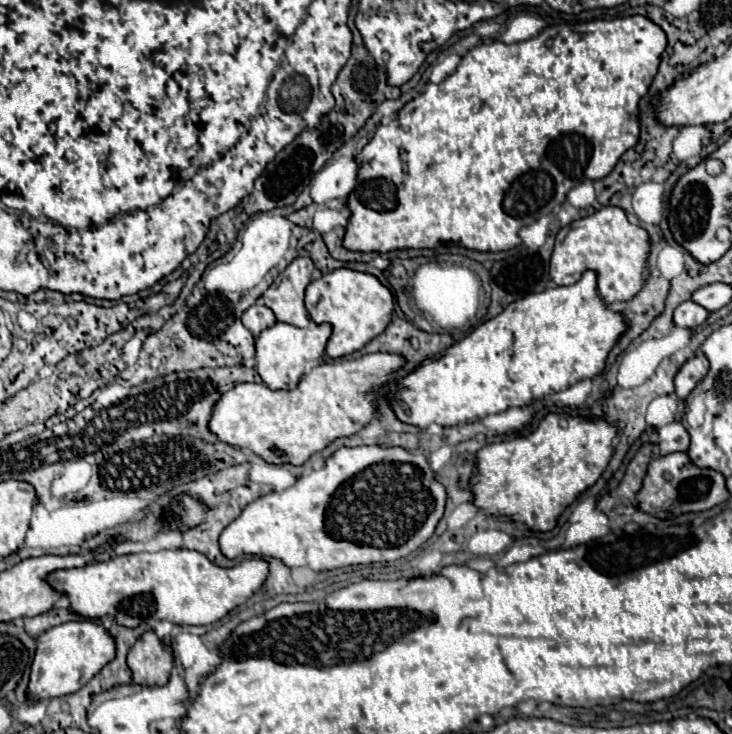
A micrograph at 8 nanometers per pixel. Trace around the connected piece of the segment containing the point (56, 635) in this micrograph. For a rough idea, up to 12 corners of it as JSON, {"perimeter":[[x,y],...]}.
{"perimeter":[[92,622],[36,636],[28,700],[80,690],[116,648]]}

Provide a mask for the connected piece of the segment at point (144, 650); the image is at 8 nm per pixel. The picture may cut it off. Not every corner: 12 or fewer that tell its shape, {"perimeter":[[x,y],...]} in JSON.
{"perimeter":[[150,630],[126,656],[132,682],[164,686],[172,656]]}

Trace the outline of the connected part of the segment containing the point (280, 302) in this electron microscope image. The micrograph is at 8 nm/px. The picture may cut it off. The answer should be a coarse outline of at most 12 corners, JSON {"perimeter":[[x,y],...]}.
{"perimeter":[[296,258],[264,292],[280,322],[310,324],[304,290],[316,266]]}

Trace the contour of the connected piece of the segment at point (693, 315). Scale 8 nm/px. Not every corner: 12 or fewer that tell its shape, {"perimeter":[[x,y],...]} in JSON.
{"perimeter":[[688,300],[674,312],[674,324],[696,328],[710,312]]}

